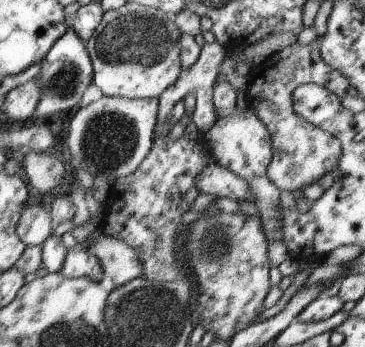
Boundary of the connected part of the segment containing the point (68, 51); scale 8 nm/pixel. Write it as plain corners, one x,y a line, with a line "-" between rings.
71,27
51,45
51,49
39,63
39,73
35,81
39,85
41,95
37,101
37,107
35,105
35,111
33,110
33,115
37,117
49,117
55,111
68,111
73,106
79,105
84,90
93,86
91,61
84,43

